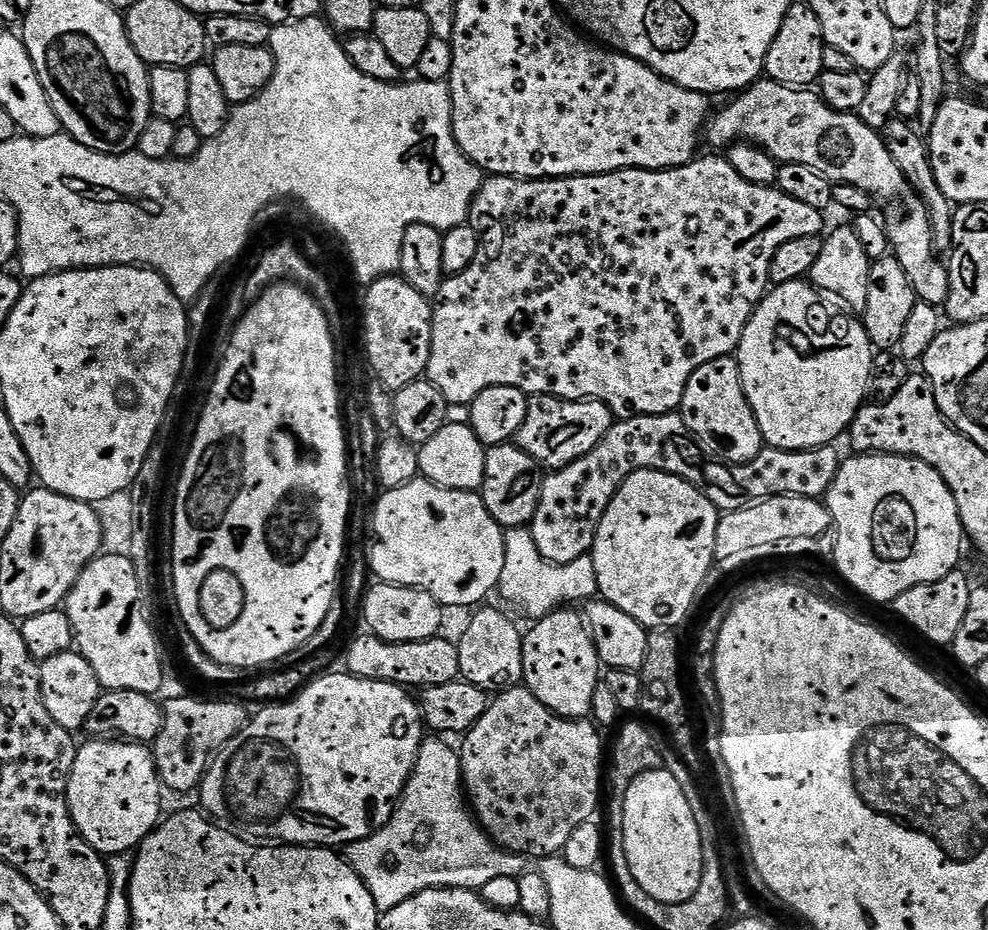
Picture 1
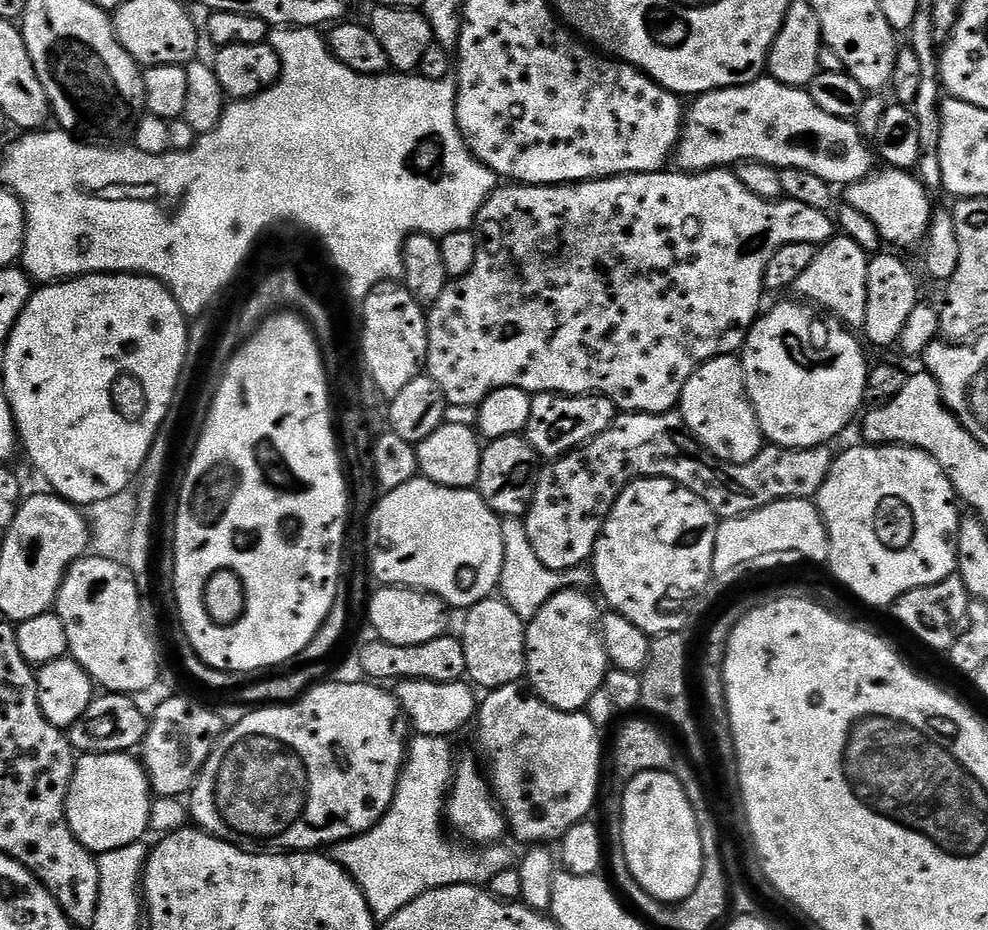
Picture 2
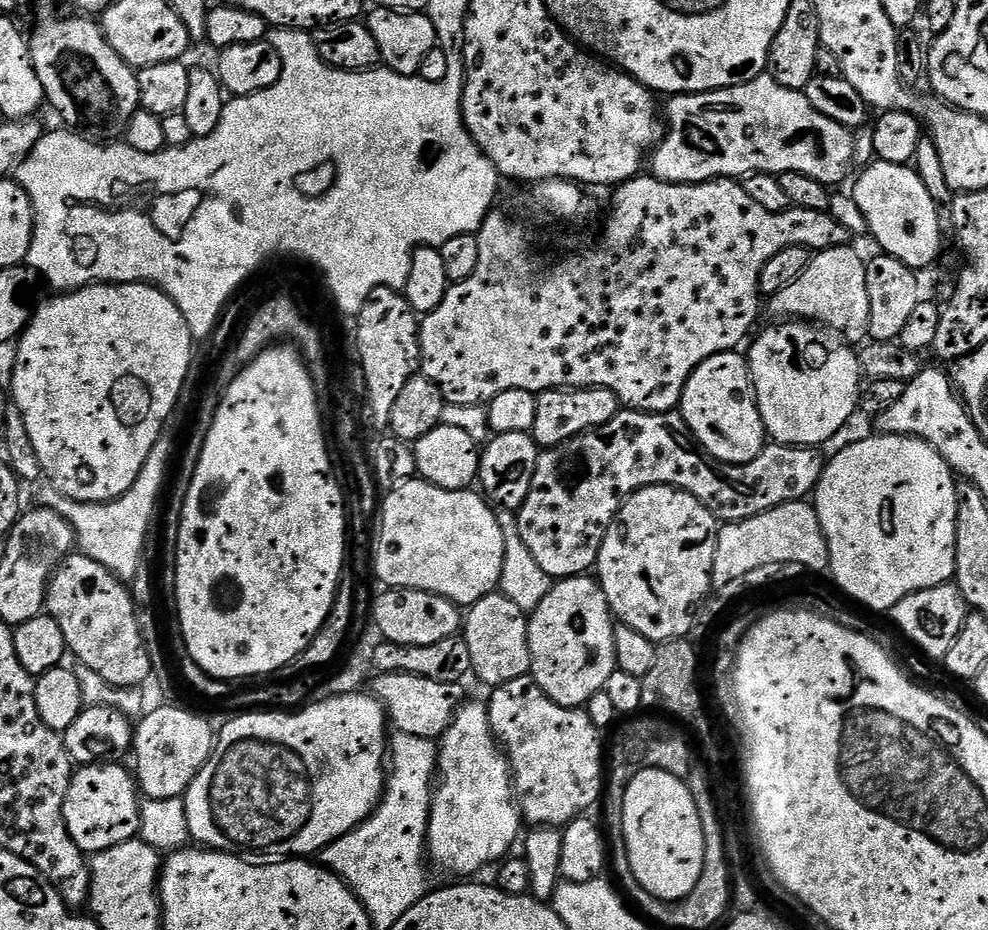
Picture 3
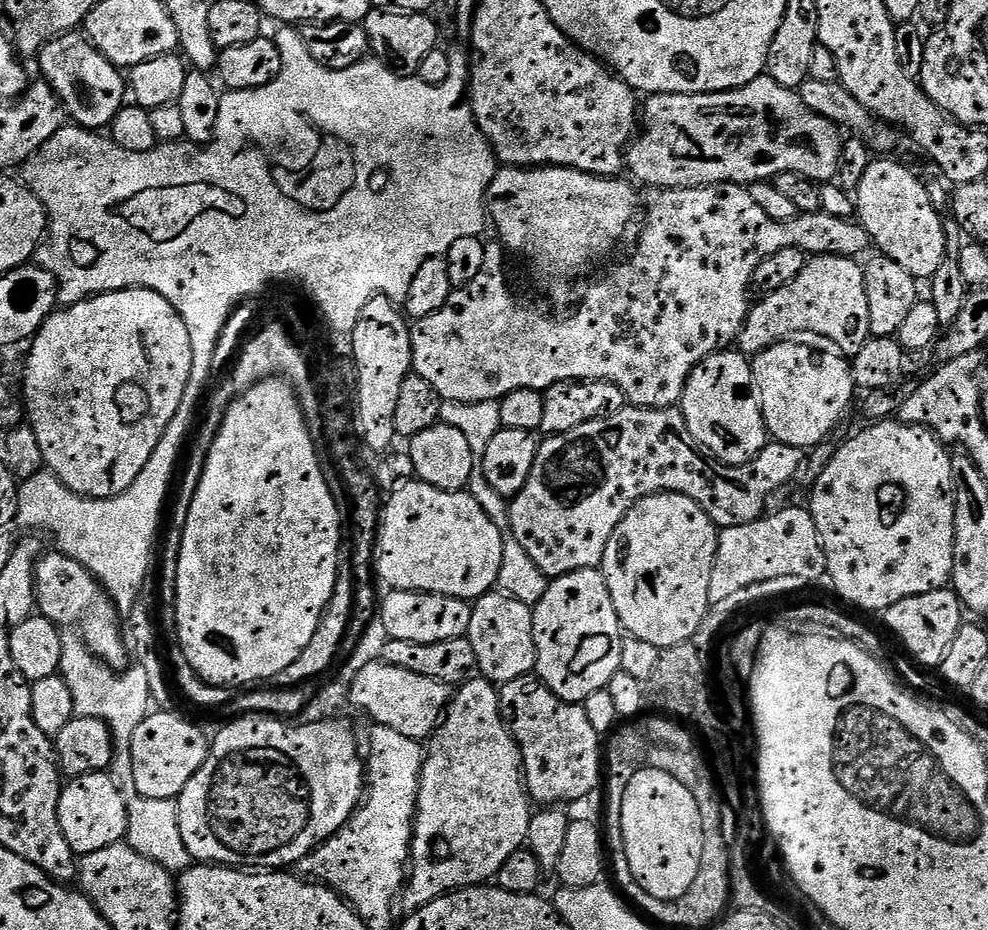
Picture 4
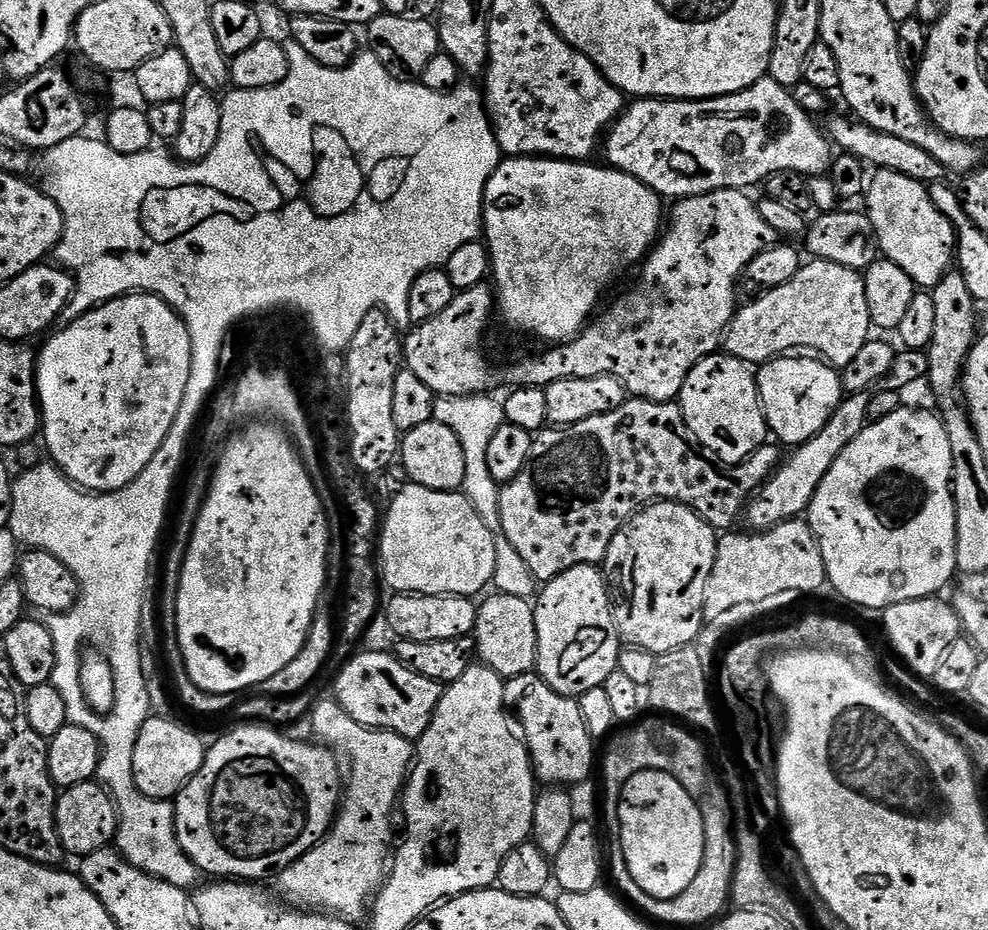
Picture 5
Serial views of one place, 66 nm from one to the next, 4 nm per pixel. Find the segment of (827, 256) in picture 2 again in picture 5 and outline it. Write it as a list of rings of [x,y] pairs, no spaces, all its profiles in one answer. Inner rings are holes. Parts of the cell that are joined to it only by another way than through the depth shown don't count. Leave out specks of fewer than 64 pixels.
[[[815,258],[809,261],[809,264],[807,261],[800,267],[798,274],[794,274],[794,278],[790,278],[790,282],[777,288],[767,289],[753,304],[748,304],[745,308],[743,305],[737,311],[722,345],[727,355],[747,364],[759,366],[793,350],[811,350],[840,370],[858,355],[858,350],[862,350],[862,346],[873,331],[870,310],[866,306],[866,286],[863,275],[852,268],[838,266],[838,262],[826,262]]]

